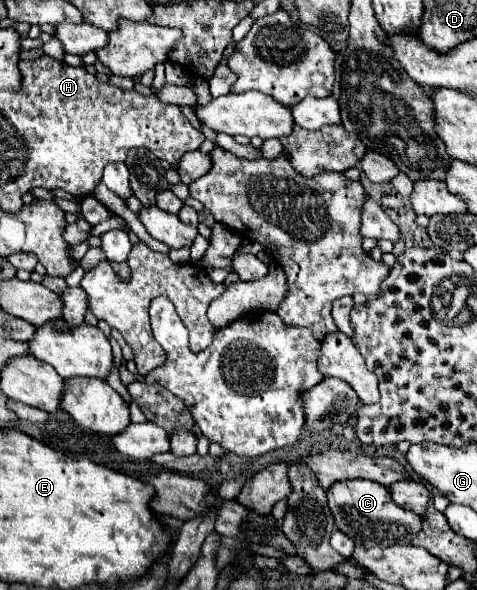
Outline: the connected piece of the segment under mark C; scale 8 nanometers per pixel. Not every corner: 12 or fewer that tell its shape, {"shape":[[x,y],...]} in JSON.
{"shape":[[369,479],[327,489],[341,533],[361,547],[407,545],[421,517]]}

